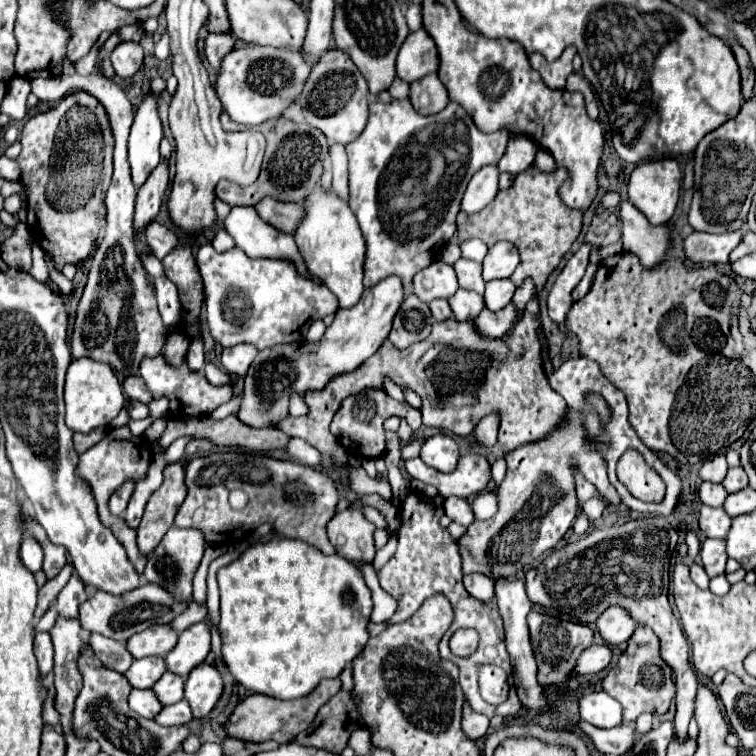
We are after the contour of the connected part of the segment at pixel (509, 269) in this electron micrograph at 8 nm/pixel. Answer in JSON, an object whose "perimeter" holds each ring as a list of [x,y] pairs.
{"perimeter":[[[497,242],[493,248],[489,248],[485,260],[483,260],[483,278],[485,280],[497,280],[497,278],[511,278],[515,268],[519,266],[519,256],[513,244],[509,242]]]}

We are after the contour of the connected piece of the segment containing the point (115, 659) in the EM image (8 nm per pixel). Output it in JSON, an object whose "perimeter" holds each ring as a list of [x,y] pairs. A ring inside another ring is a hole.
{"perimeter":[[[91,634],[89,636],[89,644],[93,648],[93,652],[97,654],[97,658],[111,670],[117,670],[121,674],[127,672],[127,668],[135,662],[135,658],[131,656],[131,652],[127,650],[125,642],[117,642],[111,638],[105,638],[101,634]]]}

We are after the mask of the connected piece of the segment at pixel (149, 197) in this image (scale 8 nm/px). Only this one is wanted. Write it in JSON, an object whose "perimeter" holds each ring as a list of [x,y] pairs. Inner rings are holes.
{"perimeter":[[[161,162],[153,174],[147,178],[147,182],[139,188],[137,192],[137,204],[135,204],[135,230],[143,232],[151,222],[155,222],[161,202],[167,190],[169,174],[167,174],[167,164]]]}

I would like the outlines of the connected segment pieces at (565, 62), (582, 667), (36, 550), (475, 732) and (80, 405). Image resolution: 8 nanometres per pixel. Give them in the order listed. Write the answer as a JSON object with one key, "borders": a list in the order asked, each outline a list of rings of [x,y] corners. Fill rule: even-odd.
{"borders":[[[[573,46],[565,48],[565,52],[561,54],[561,58],[557,58],[553,64],[549,64],[545,60],[545,56],[541,56],[539,52],[533,52],[529,54],[529,62],[531,66],[543,76],[543,82],[549,86],[549,88],[557,88],[557,90],[563,90],[565,88],[565,78],[569,76],[569,72],[573,72],[571,68],[571,60],[573,56],[577,54],[577,50]]],[[[593,644],[581,654],[581,660],[577,662],[577,672],[597,674],[605,670],[611,664],[611,660],[613,660],[613,650],[607,644]]],[[[31,538],[31,540],[23,540],[21,548],[19,548],[19,558],[23,562],[23,566],[29,572],[37,572],[41,570],[41,562],[43,562],[43,550],[41,546]]],[[[465,698],[465,704],[463,704],[463,720],[461,720],[461,728],[465,732],[465,736],[469,736],[471,740],[477,740],[477,738],[483,738],[487,734],[487,728],[489,728],[489,718],[487,716],[481,716],[479,712],[475,712],[467,698]]],[[[73,358],[67,368],[65,378],[65,422],[73,432],[89,432],[99,426],[107,426],[119,410],[125,406],[125,396],[119,378],[113,368],[103,362],[95,362],[89,358]]]]}

